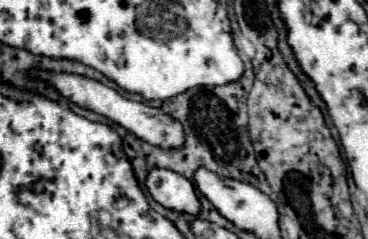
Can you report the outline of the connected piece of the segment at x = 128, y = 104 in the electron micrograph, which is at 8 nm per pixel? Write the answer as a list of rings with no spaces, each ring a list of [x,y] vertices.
[[[35,70],[31,72],[33,76],[39,76],[39,78],[45,78],[47,82],[51,82],[65,98],[73,100],[75,104],[83,106],[83,108],[89,108],[105,118],[109,118],[111,122],[123,126],[125,130],[133,132],[137,138],[153,144],[153,146],[159,146],[163,150],[171,150],[171,148],[183,148],[183,142],[185,142],[185,134],[183,134],[183,126],[181,122],[173,120],[169,114],[165,114],[161,108],[151,108],[151,106],[145,106],[145,104],[139,104],[139,102],[133,102],[133,100],[127,100],[123,98],[117,90],[97,82],[97,80],[91,80],[91,78],[85,78],[85,76],[77,76],[77,74],[55,74],[55,72],[41,72],[41,70]]]

